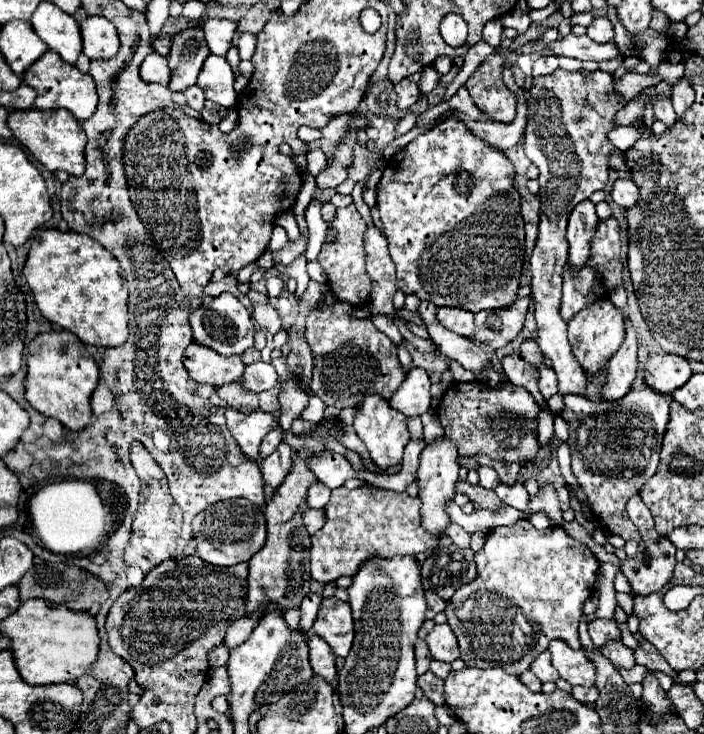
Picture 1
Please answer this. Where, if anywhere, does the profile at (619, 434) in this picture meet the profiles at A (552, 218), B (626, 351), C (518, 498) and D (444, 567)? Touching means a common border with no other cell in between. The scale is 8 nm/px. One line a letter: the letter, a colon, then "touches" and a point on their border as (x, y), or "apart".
A: touches (574, 394)
B: touches (617, 399)
C: apart
D: apart

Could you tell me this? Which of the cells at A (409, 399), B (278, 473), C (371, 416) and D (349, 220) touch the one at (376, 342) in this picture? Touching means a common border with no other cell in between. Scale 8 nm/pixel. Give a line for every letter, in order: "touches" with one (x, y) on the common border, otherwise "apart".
A: touches (398, 387)
B: apart
C: touches (373, 394)
D: touches (346, 303)

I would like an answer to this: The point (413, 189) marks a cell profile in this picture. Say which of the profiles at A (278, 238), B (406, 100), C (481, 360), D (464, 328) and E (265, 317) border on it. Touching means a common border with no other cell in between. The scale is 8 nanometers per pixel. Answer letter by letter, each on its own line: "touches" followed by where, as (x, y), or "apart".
A: apart
B: apart
C: touches (430, 302)
D: touches (457, 307)
E: apart

